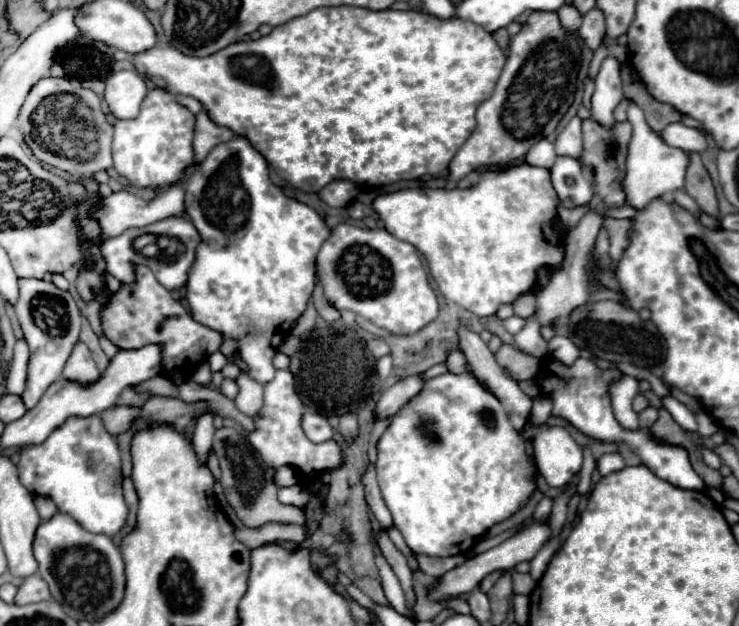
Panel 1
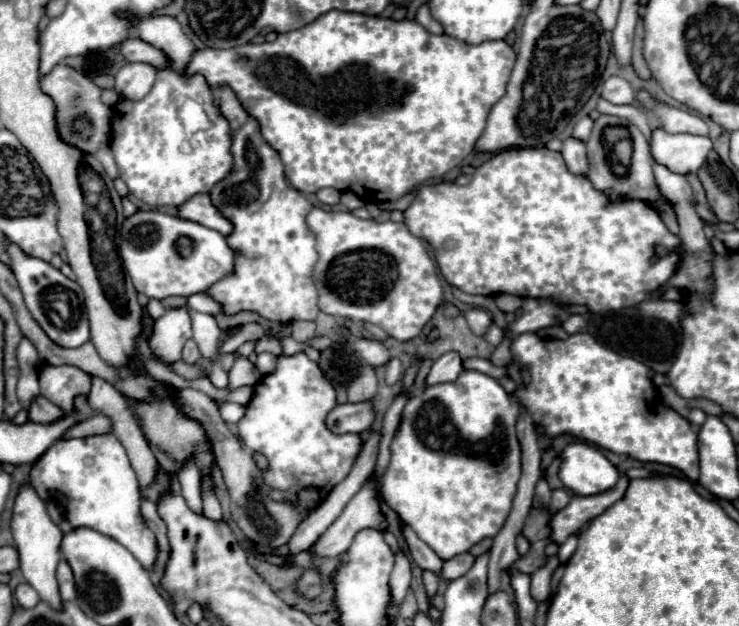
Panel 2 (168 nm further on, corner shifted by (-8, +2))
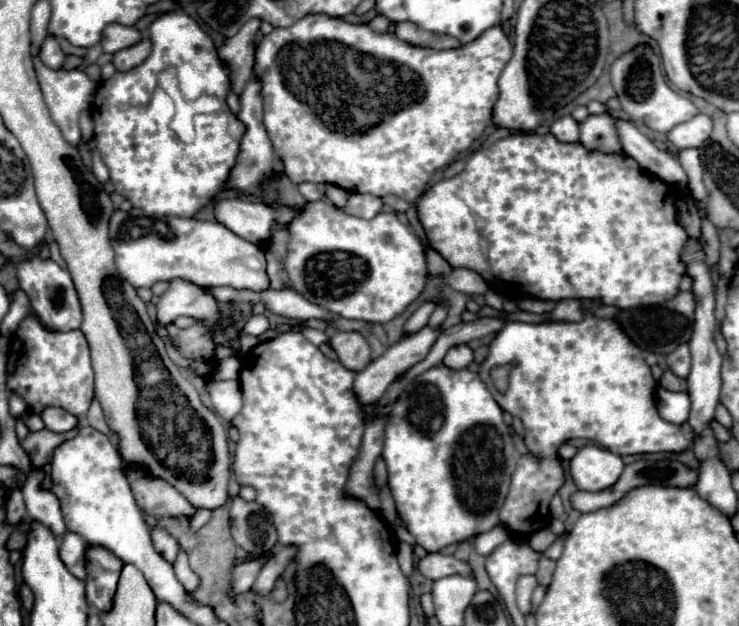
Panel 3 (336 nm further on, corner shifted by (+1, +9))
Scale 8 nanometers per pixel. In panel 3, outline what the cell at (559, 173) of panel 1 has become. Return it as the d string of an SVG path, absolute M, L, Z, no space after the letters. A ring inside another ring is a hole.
M563 116L551 126L551 134L565 144L575 144L579 142L579 124L571 116Z

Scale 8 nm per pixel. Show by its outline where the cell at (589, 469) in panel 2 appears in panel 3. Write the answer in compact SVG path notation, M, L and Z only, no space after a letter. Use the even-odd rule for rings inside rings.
M585 444L577 450L577 454L569 460L569 472L579 490L599 492L615 484L615 480L623 472L621 456L595 446Z

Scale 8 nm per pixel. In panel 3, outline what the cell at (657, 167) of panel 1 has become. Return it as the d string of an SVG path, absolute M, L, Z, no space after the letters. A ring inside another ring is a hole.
M697 114L693 120L683 122L679 126L675 126L667 138L669 142L679 148L679 150L687 150L687 148L699 148L703 144L703 140L709 138L713 130L713 122L709 116L705 114Z

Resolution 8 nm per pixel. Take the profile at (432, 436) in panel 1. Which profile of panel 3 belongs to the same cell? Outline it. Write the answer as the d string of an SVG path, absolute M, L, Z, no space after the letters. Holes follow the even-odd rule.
M435 366L435 368L429 368L427 372L419 374L405 390L403 394L399 396L399 400L395 402L391 414L389 414L389 420L387 420L387 432L385 432L385 444L383 444L383 460L387 464L387 472L389 472L389 488L391 488L391 494L393 494L393 500L395 500L395 506L399 510L399 514L405 518L407 522L407 530L413 534L415 542L419 546L423 546L427 552L439 552L443 550L445 546L453 544L453 542L461 542L461 540L467 540L467 538L473 538L481 532L487 532L491 530L497 522L499 522L499 510L505 502L505 496L507 496L507 490L509 490L509 484L511 484L511 474L515 472L515 466L517 466L517 460L519 460L519 454L513 446L513 440L511 440L511 434L509 434L509 428L507 424L503 422L503 410L499 408L499 404L493 400L491 392L487 392L487 386L483 384L483 380L479 380L479 374L471 372L471 370L449 370L445 366Z

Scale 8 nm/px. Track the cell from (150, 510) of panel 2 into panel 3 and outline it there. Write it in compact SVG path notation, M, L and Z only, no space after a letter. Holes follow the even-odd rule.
M153 526L153 528L151 528L151 540L153 540L153 546L157 548L157 552L159 552L169 564L173 564L175 558L177 558L177 550L179 550L177 540L175 540L165 528L161 528L161 526Z

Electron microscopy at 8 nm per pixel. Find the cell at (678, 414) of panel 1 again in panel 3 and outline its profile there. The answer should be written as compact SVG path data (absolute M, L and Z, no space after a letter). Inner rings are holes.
M659 388L659 392L657 392L657 408L659 408L659 414L667 422L685 424L687 418L689 418L691 402L689 402L687 392L667 392L667 390Z

